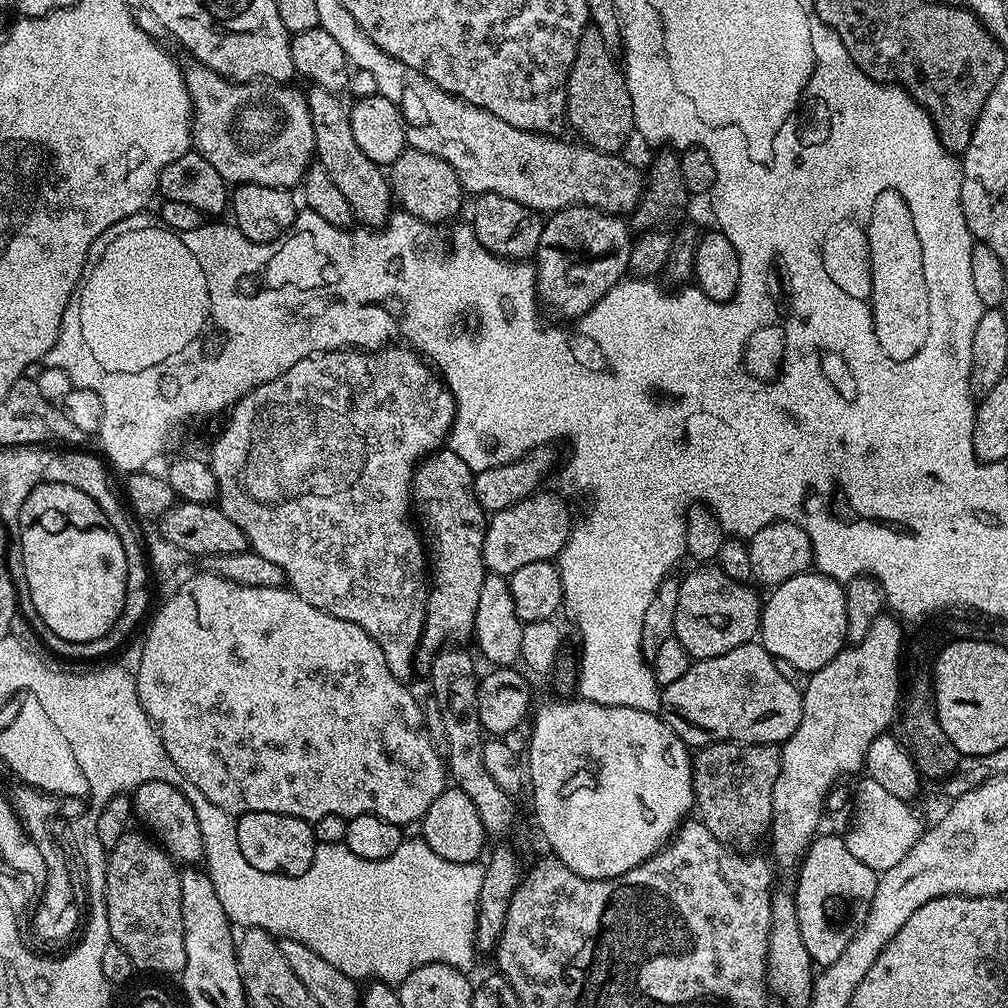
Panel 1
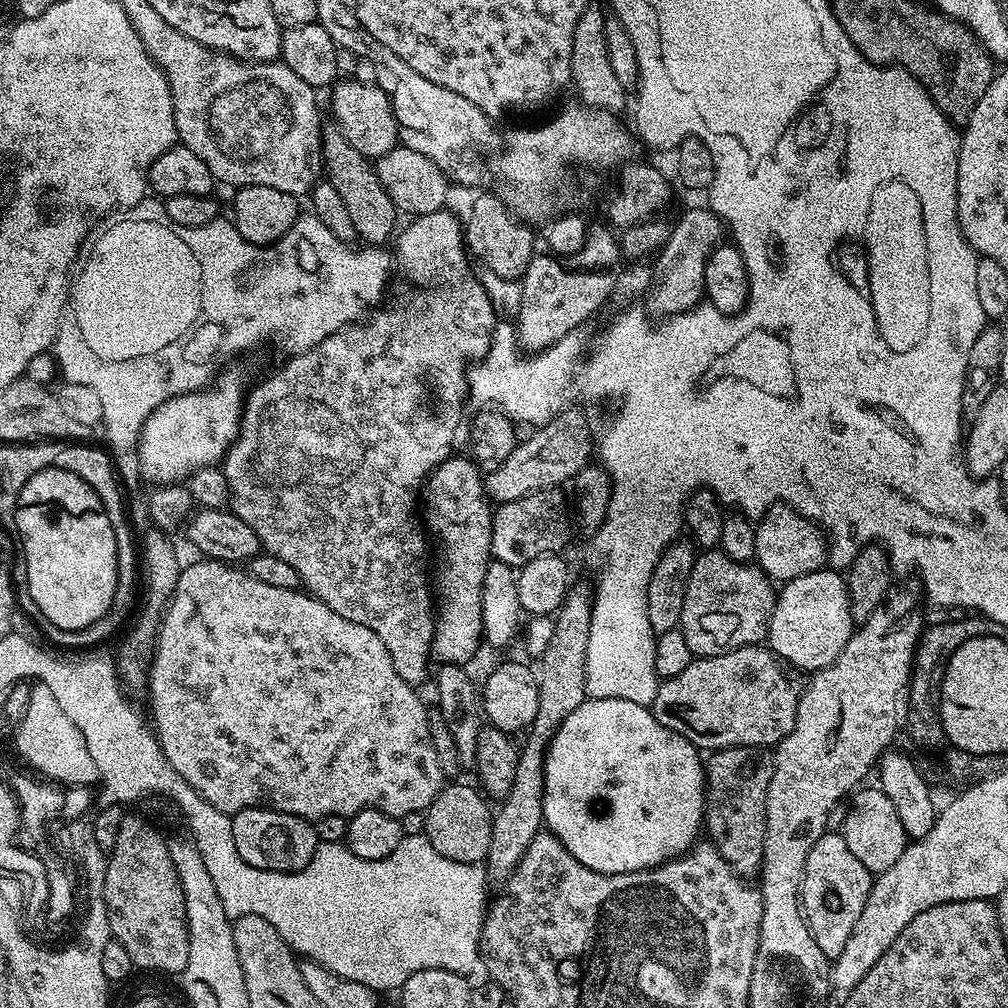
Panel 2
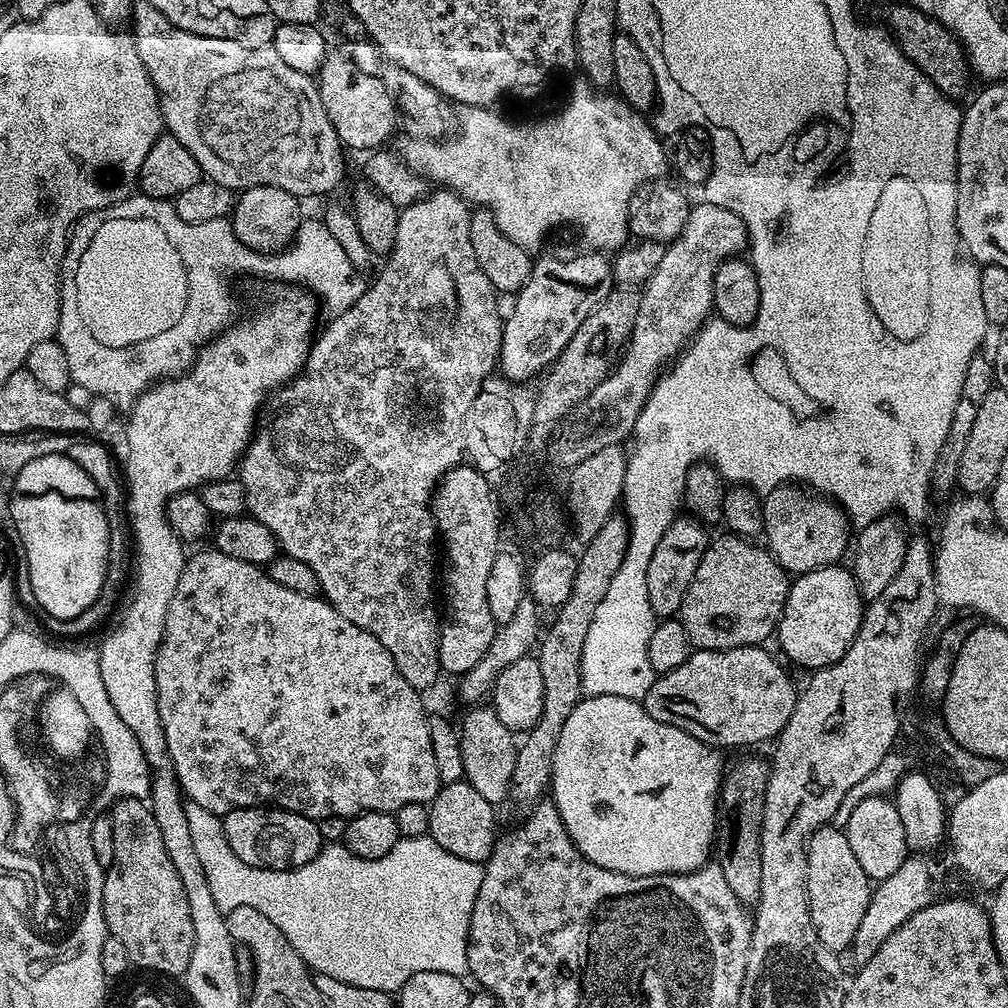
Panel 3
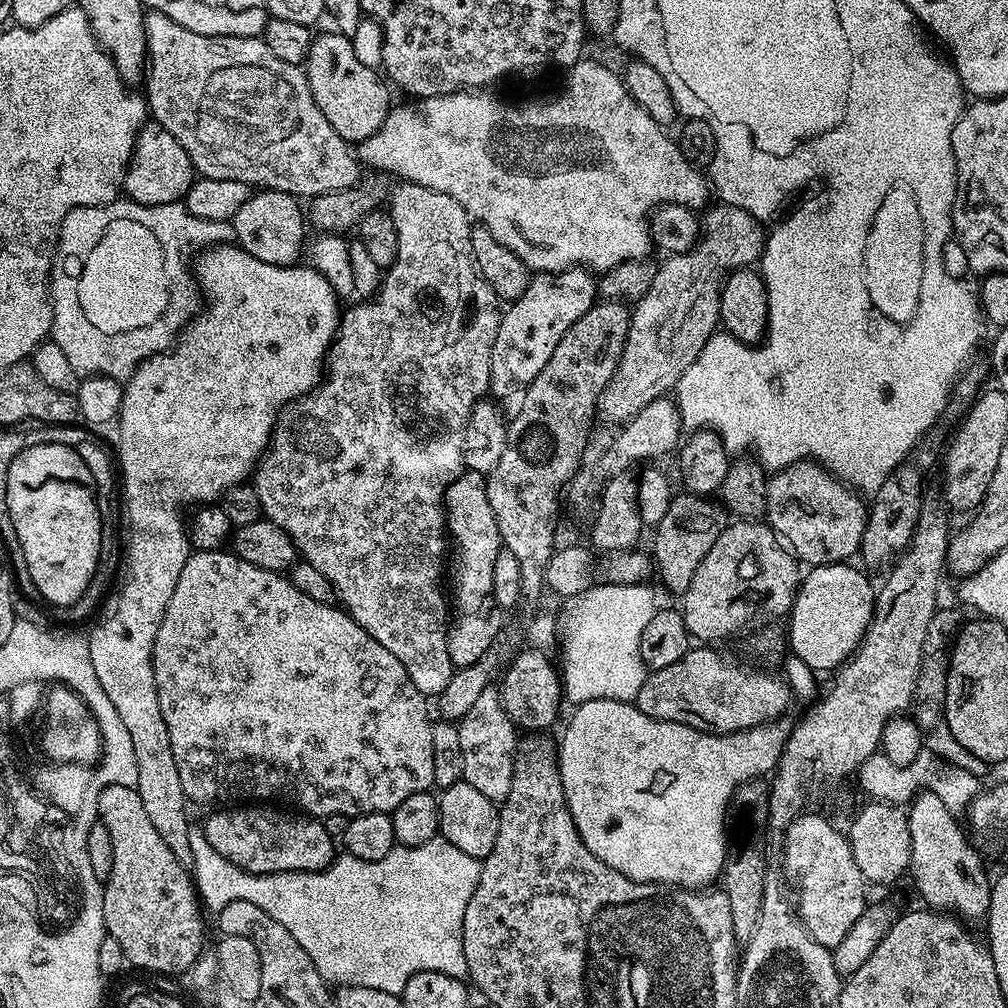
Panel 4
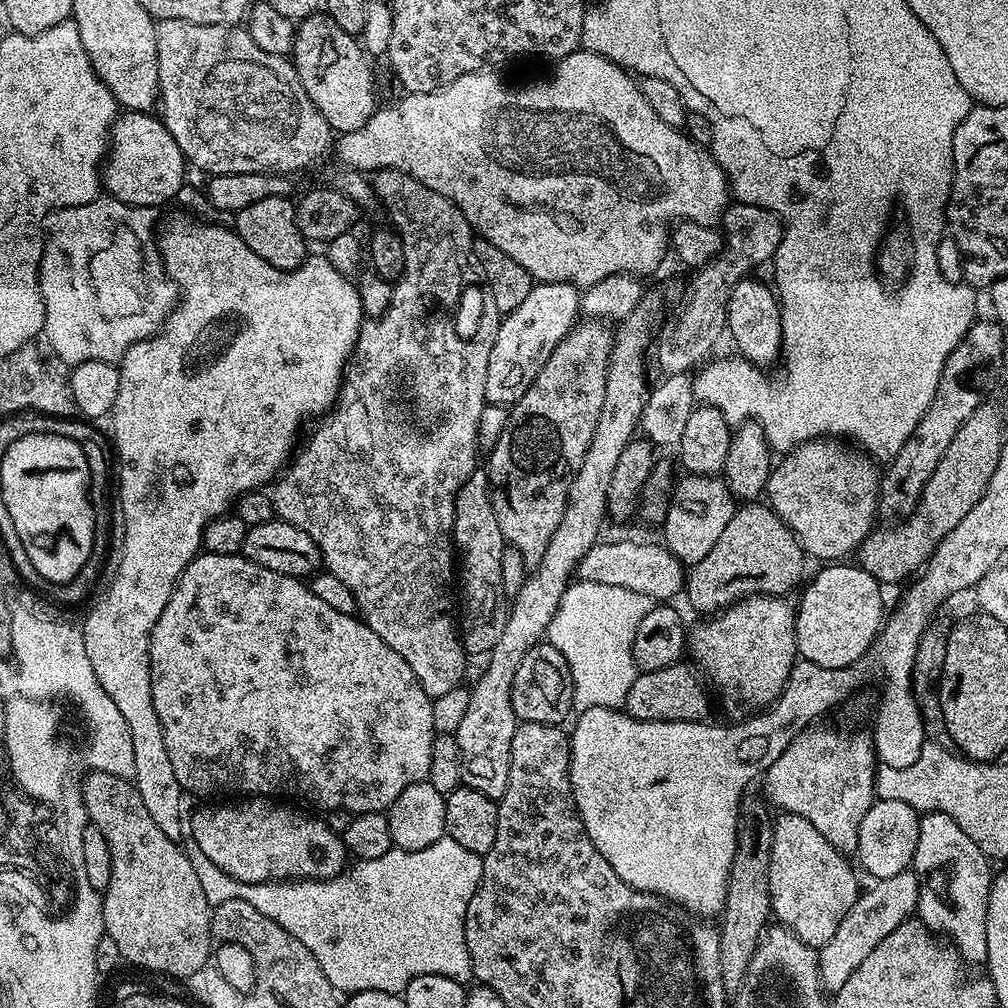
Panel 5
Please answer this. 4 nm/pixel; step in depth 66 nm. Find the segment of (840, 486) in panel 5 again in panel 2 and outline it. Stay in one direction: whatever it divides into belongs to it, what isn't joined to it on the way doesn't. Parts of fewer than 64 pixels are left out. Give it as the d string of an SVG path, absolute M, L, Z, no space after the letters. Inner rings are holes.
M772 504L766 514L759 517L756 529L756 558L755 563L768 575L773 582L787 582L794 578L802 578L802 574L821 571L828 558L828 542L820 525L798 515L788 504Z

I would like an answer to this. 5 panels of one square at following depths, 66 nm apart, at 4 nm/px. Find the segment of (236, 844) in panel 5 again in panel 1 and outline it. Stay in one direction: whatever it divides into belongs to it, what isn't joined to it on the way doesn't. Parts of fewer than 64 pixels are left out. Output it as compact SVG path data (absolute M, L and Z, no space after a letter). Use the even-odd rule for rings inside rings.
M245 812L236 820L236 837L238 838L238 850L242 850L242 858L246 858L246 862L250 862L250 866L254 866L254 870L263 872L298 876L309 868L316 853L317 842L312 833L312 824L293 816L270 814L269 812Z

